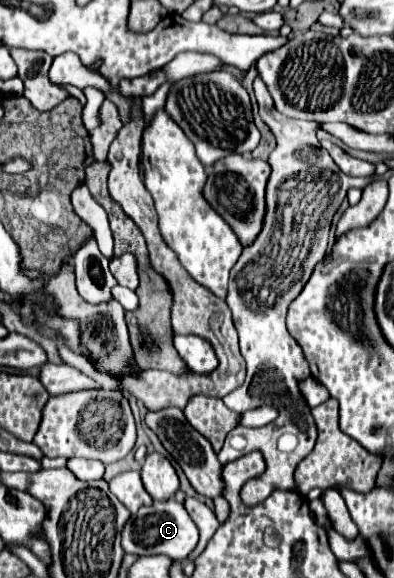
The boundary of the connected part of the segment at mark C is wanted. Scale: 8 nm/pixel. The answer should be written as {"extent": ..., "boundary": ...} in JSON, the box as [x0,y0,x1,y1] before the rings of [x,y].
{"extent":[122,499,198,561],"boundary":[[[168,499],[168,501],[154,501],[152,507],[144,507],[146,513],[142,519],[128,519],[124,531],[122,531],[122,547],[126,553],[134,553],[134,555],[156,555],[162,553],[174,561],[178,559],[186,559],[194,547],[198,545],[198,527],[194,525],[194,521],[190,519],[190,515],[186,513],[184,505]]]}

